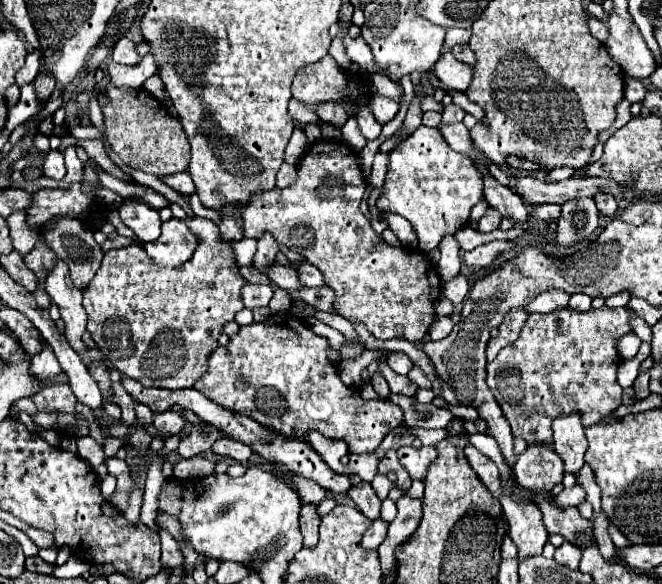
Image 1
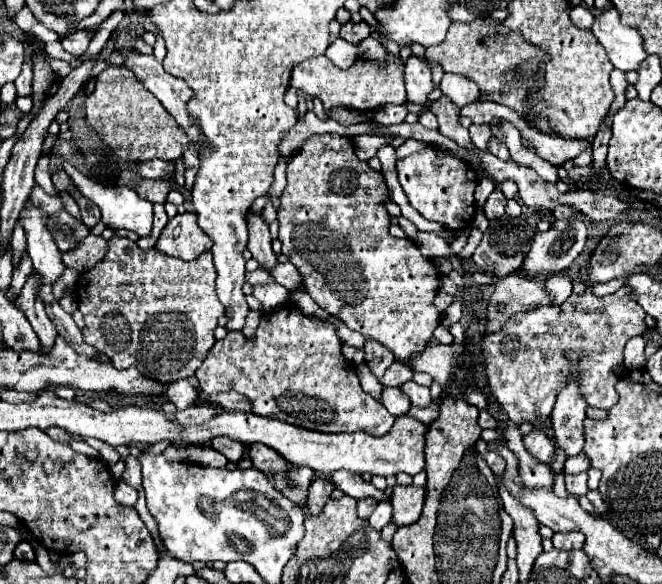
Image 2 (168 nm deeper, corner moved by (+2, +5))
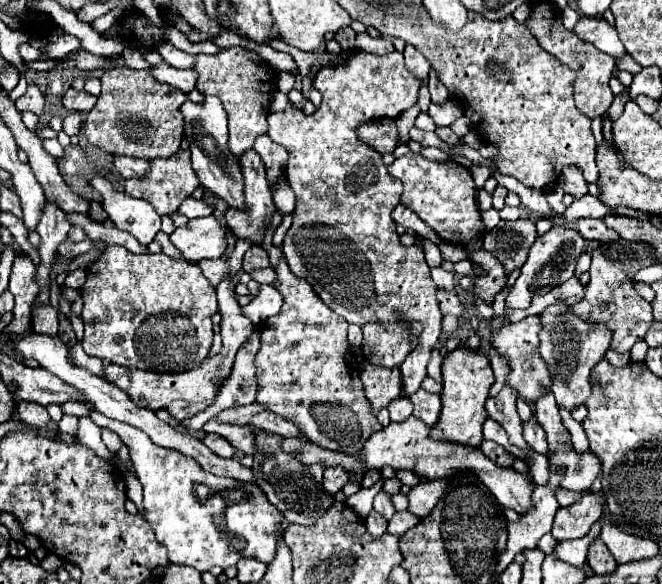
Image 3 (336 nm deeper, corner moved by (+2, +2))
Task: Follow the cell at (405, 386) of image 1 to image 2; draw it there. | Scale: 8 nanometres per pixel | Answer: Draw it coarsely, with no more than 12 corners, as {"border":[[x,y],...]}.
{"border":[[409,381],[401,391],[415,407],[433,403],[429,387]]}

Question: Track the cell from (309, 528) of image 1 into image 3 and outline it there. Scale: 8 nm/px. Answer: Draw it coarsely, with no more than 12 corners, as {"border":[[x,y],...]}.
{"border":[[327,468],[323,490],[335,496],[349,482],[341,468]]}

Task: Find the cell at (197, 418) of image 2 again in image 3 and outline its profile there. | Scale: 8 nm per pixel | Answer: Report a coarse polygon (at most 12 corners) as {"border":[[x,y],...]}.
{"border":[[253,402],[241,408],[221,410],[217,422],[245,426],[251,416],[265,410]]}

